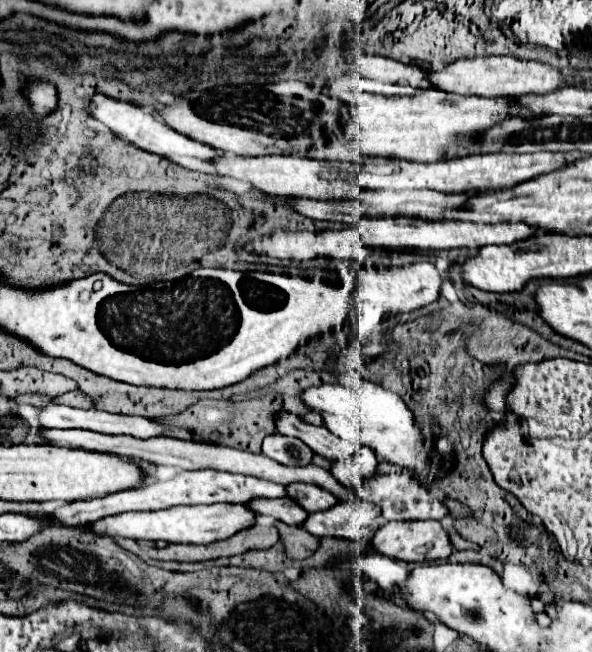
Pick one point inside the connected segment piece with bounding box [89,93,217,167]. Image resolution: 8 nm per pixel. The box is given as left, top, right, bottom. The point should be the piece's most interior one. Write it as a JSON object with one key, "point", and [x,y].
{"point":[125,120]}

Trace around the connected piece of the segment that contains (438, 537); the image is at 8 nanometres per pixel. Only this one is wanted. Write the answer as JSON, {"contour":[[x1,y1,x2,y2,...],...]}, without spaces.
{"contour":[[389,521,383,525,375,537,373,547,387,557,403,559,403,561,433,561,447,559,451,555,451,539,443,529,441,521]]}

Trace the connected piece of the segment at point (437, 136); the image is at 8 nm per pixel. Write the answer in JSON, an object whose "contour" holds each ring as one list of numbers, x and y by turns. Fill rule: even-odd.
{"contour":[[419,91,415,95,373,95,369,93,367,101,361,107,347,107,347,117,343,121,341,133,337,139,355,141,359,153,369,149,367,155,381,155,381,157,399,157,407,161,419,163,433,163,443,159,443,149,457,141,461,133,473,133,495,123,501,123,509,117,533,117,529,111,521,109,511,97,463,97,445,91],[371,131,371,141,369,141]]}

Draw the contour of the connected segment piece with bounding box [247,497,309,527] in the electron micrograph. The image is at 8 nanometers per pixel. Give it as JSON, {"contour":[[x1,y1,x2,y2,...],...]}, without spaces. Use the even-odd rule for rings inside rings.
{"contour":[[283,497,283,499,253,499,251,503,247,503,249,509,257,511,259,515,271,515,277,521,283,521,287,525,293,527,301,527,307,519,307,511,303,511,303,507,299,507,293,499]]}

